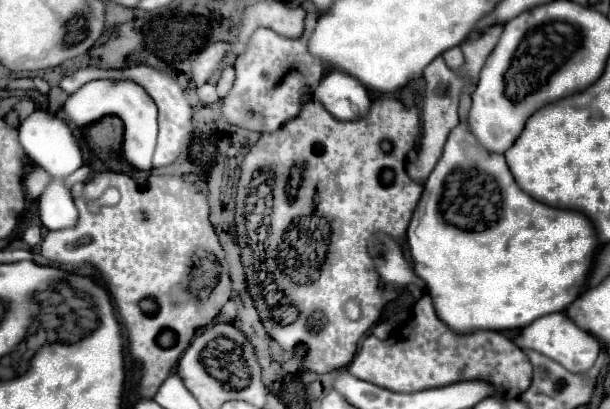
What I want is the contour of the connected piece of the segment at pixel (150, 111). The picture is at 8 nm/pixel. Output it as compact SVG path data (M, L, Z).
M112 80L88 82L78 92L68 96L68 100L62 106L62 114L70 122L74 122L76 126L88 126L90 122L96 122L102 116L122 118L122 122L126 126L126 138L122 142L122 160L136 170L150 170L152 154L156 148L158 122L156 122L156 104L144 92L142 86L138 86L130 80L128 82L126 80L120 80L120 82L112 82Z

